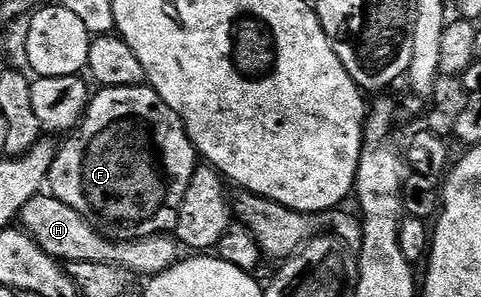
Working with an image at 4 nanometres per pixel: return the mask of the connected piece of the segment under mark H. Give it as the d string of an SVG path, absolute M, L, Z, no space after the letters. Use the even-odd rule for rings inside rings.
M51 193L37 195L23 205L19 216L20 226L52 259L68 265L77 262L101 262L107 265L125 267L134 276L152 277L162 275L176 265L183 255L183 248L172 234L152 235L134 239L132 243L119 243L100 235L83 216L75 213L71 205L63 205Z

